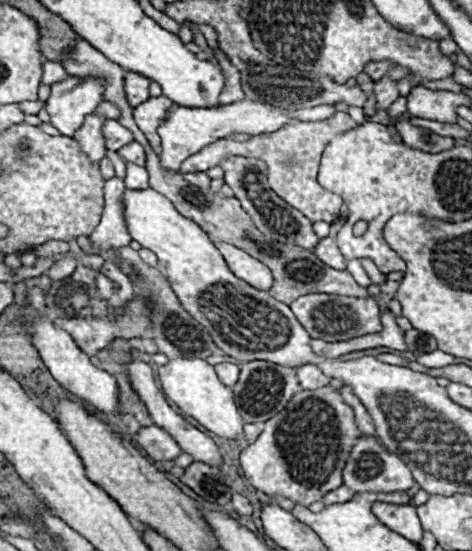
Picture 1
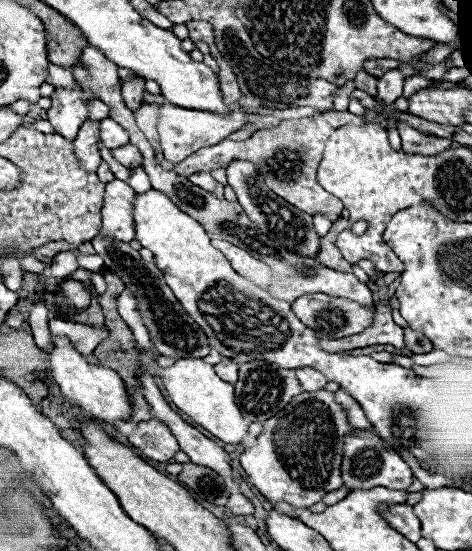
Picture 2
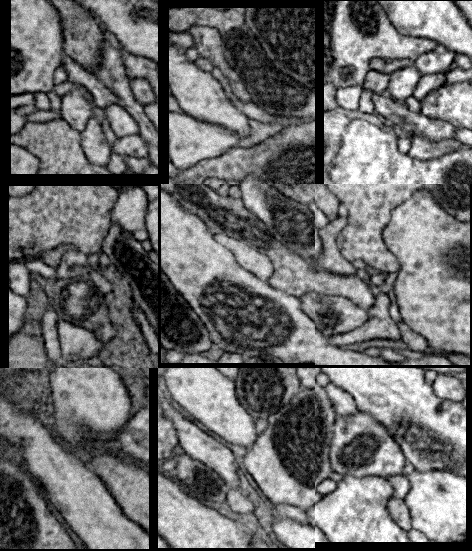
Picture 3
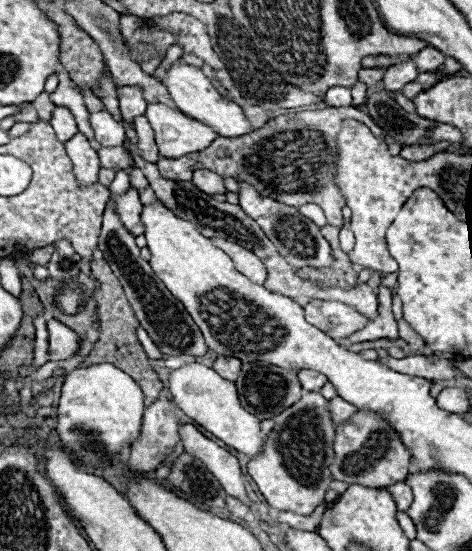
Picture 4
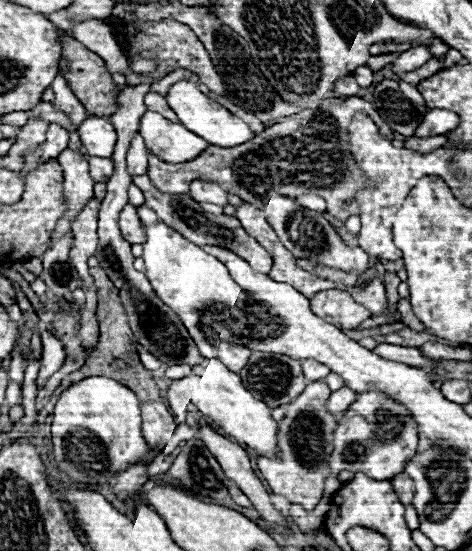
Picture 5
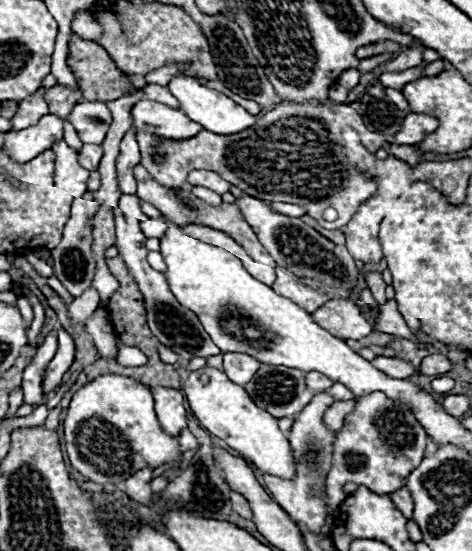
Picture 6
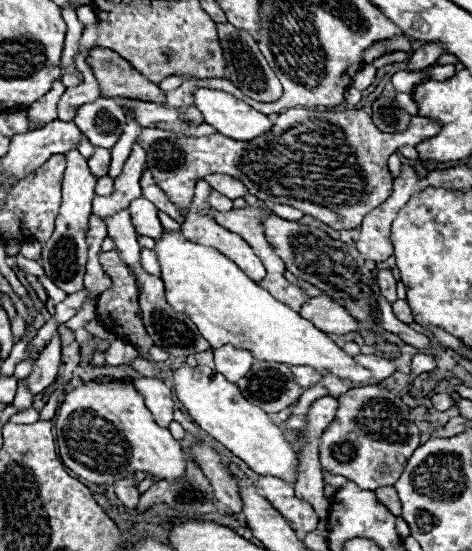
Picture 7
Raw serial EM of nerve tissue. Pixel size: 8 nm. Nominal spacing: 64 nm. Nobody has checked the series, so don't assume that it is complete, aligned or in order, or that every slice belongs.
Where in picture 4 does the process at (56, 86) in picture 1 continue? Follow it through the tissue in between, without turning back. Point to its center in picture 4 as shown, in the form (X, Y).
(65, 125)

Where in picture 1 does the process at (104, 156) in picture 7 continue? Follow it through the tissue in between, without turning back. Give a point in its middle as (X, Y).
(134, 152)

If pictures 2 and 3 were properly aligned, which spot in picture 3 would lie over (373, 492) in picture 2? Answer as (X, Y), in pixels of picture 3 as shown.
(367, 482)

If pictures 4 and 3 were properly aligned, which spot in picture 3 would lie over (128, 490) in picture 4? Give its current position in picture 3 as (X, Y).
(120, 488)

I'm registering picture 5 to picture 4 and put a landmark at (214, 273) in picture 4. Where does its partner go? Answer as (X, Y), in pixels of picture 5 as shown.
(209, 283)

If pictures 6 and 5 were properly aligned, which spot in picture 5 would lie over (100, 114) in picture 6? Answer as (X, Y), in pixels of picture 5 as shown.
(105, 127)

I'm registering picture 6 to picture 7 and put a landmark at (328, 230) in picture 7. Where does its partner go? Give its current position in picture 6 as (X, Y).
(318, 227)

